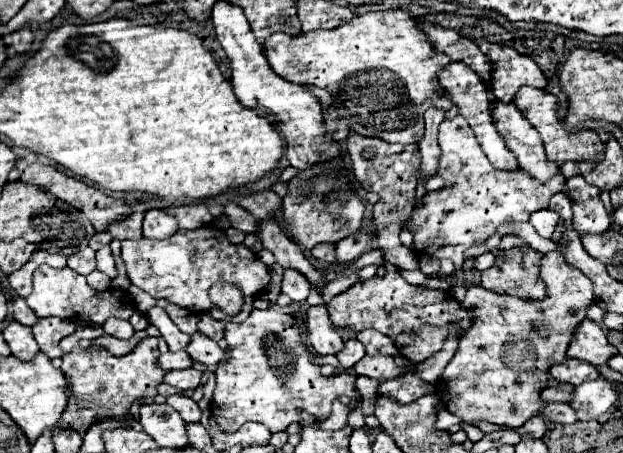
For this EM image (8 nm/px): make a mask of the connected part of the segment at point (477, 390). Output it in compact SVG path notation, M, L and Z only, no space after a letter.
M547 252L543 256L541 278L547 286L545 300L521 300L511 296L501 296L489 292L481 286L471 286L463 300L463 306L475 314L473 328L459 340L459 348L453 360L447 364L441 380L437 382L437 396L447 406L447 410L467 424L475 424L483 420L483 414L495 414L495 424L503 422L507 428L519 428L529 418L539 416L543 410L543 402L539 392L547 388L549 368L551 364L563 362L567 356L567 348L573 336L573 330L587 318L587 308L595 302L591 280L569 266L563 258L563 252Z

